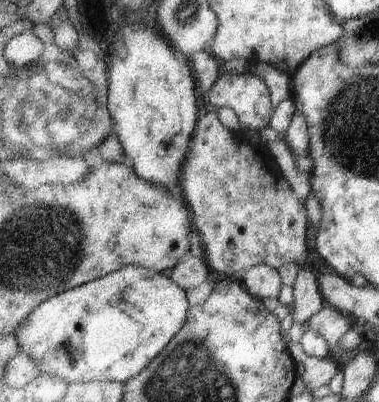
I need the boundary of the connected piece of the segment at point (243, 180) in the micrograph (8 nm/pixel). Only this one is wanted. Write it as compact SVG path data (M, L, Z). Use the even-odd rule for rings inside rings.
M216 110L207 112L197 122L197 133L181 170L180 192L192 212L196 228L202 235L204 258L215 272L237 274L253 266L271 266L279 271L285 262L295 262L299 267L310 266L307 230L310 222L304 202L299 202L297 194L283 177L281 168L269 152L265 142L253 144L243 133L235 133L221 124Z

